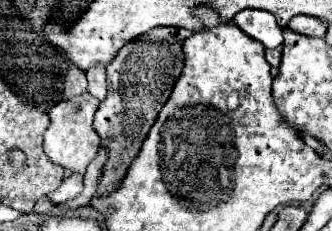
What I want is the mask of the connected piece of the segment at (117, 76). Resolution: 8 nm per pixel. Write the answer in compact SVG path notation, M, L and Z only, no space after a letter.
M153 28L153 32L147 32L145 36L139 36L137 40L131 40L129 44L125 44L125 48L119 50L119 56L113 58L113 62L107 66L107 96L105 100L99 104L97 114L95 114L95 122L93 128L99 134L101 148L109 150L109 160L103 166L103 176L97 182L97 194L105 196L113 190L117 190L131 166L131 162L137 158L141 142L145 140L147 132L151 130L153 122L157 120L157 114L161 112L163 104L167 102L171 88L175 86L177 78L183 72L183 42L191 36L191 30L183 30L183 28Z

